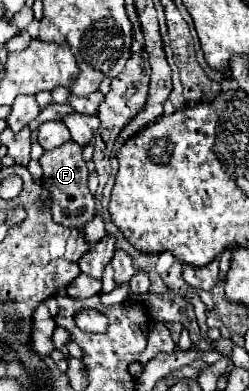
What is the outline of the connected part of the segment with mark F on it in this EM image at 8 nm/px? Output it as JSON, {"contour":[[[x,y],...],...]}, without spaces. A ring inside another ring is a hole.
{"contour":[[[66,142],[64,146],[44,152],[40,158],[42,170],[44,170],[44,186],[52,192],[52,214],[54,222],[62,226],[84,226],[88,220],[96,216],[96,202],[94,196],[88,190],[88,168],[82,158],[82,148],[76,142]]]}

